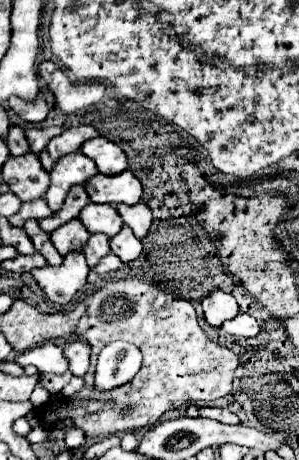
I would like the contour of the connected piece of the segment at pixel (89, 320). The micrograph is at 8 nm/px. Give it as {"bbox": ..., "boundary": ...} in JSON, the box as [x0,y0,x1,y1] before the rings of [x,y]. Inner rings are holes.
{"bbox":[68,278,239,438],"boundary":[[[125,278],[109,282],[105,288],[87,296],[83,304],[85,312],[77,320],[73,334],[79,334],[91,344],[91,368],[85,374],[83,390],[68,403],[77,407],[82,401],[89,399],[114,402],[114,407],[102,411],[102,414],[91,416],[83,413],[81,407],[69,412],[68,418],[71,422],[73,420],[74,427],[81,429],[89,438],[105,438],[127,430],[135,432],[139,428],[153,426],[167,410],[189,406],[193,402],[217,400],[231,392],[239,360],[231,350],[211,342],[205,336],[197,322],[197,314],[191,300],[183,300],[169,292],[163,292],[161,288],[145,280]],[[113,340],[125,340],[141,348],[141,378],[133,378],[129,384],[123,384],[123,388],[98,392],[93,388],[95,360],[101,348]]]}

